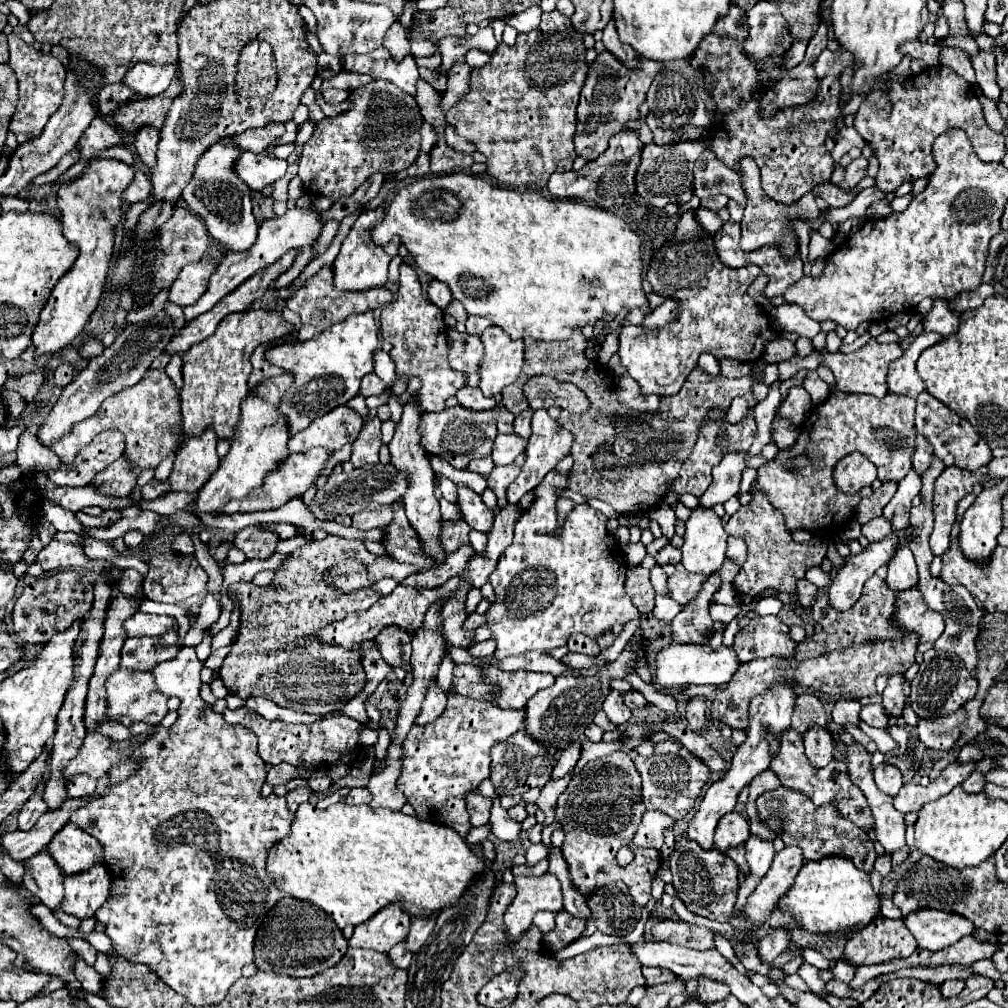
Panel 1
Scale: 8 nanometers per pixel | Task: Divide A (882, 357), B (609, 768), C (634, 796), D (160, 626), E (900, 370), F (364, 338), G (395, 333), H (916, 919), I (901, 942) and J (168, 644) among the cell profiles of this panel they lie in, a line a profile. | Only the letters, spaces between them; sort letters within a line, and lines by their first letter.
A
B C
D
E
F
G
H
I
J

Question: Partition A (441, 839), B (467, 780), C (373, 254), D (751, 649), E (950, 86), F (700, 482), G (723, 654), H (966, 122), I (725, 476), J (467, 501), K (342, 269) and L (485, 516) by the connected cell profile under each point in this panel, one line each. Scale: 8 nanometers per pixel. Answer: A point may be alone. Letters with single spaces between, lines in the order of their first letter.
A
B
C K
D
E H
F
G
I
J L

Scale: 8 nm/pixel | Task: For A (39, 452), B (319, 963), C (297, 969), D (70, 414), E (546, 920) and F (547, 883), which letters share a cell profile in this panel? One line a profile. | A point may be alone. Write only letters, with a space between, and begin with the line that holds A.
A
B C
D
E
F

